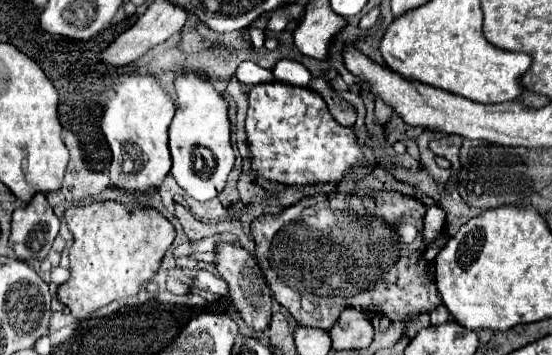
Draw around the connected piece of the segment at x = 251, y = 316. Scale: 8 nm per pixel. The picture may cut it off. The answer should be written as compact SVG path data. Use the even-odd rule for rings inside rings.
M219 244L217 246L217 262L215 262L219 276L227 282L229 286L229 300L233 302L239 318L253 330L253 332L263 332L269 328L271 318L273 318L273 302L271 302L271 292L269 286L255 262L255 258L243 250L239 244Z

